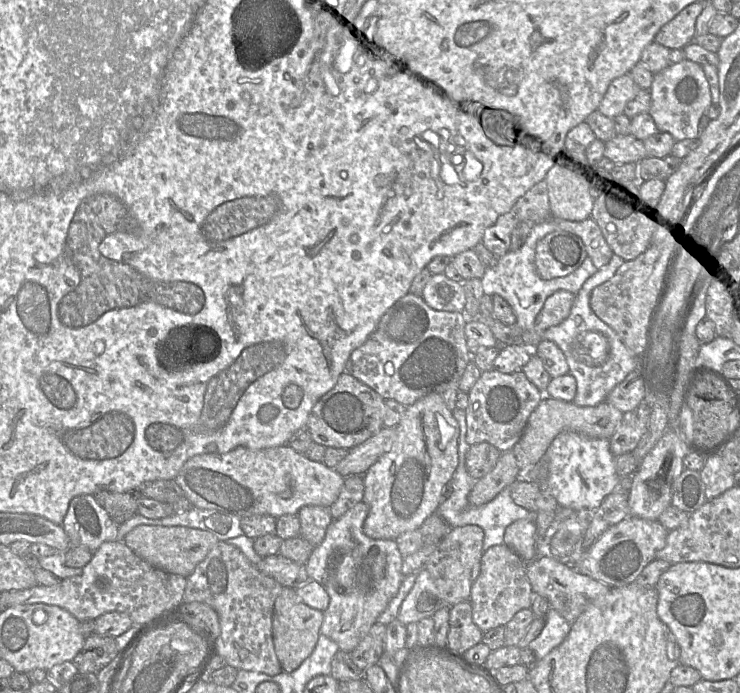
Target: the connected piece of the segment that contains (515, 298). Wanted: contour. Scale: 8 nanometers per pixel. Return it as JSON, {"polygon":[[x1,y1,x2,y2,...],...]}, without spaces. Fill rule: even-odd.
{"polygon":[[548,219,540,224,536,224,528,235,524,244,515,251,508,251,499,257,495,266,486,267,485,273,481,279,483,292,486,295,493,296,495,294,503,297,512,307,516,315,516,326,523,331,530,330,535,319,544,306,546,299,558,290,566,290,569,283,576,284,574,273,556,277,552,279,542,279,535,267,535,250,537,243,550,232,561,230,553,220]]}

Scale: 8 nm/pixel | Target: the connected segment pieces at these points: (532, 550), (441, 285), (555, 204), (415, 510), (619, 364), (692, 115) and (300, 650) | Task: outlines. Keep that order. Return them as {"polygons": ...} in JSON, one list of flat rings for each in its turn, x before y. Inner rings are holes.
{"polygons":[[[520,519,511,523,505,530,504,544,525,562,533,561,537,557,535,521]],[[444,273,431,275,421,297,435,310,463,312,465,309,466,296,463,283,449,279]],[[561,156,545,179,551,215,570,221,591,217,593,203,589,187,595,172]],[[429,394,406,406,406,411,395,429,396,439,391,448,363,475,365,489,362,501,369,507,363,532,373,539,396,540,402,533,419,529,437,511,442,488,452,479,458,466,459,426,441,394]],[[613,254,609,263,589,277,575,294,569,316,560,324,548,328,543,339,554,342,564,353,569,373,576,380,576,395,573,404,579,407,594,407,605,401,608,394,626,376,637,369,637,356,622,342,618,334,599,319,590,306,592,290,614,276,625,261]],[[687,58,671,64,666,69,654,74,651,94,650,115,659,132,670,133,677,141,699,138,700,119,712,104,710,85,703,67]],[[283,587,274,602,273,610,273,643,282,670,293,672,312,653,320,635,322,622,322,611,305,604,294,588]]]}

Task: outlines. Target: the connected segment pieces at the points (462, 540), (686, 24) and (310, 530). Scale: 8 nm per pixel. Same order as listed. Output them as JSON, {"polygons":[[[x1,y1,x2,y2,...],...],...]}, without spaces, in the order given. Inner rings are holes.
{"polygons":[[[477,525,451,528,427,559,424,568,430,573,443,603,449,607,470,600,471,587,480,573,484,531]],[[705,1,687,5,657,32,654,41,670,50,683,49,695,38,696,20,705,7]],[[308,505,302,507,297,516,301,524,300,536,307,540,314,548,320,545,328,526,333,521,329,508]]]}

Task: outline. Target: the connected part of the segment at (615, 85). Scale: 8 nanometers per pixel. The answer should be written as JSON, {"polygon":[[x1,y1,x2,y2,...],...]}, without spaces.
{"polygon":[[629,73,619,76,610,83,598,110,613,119,624,113,627,103,633,100,640,90]]}

